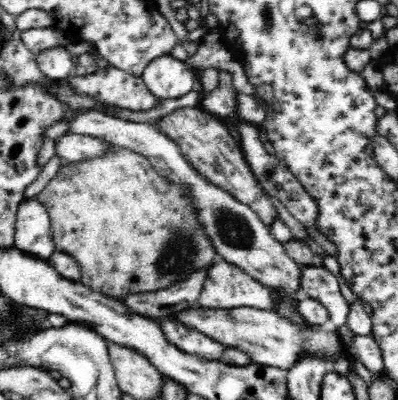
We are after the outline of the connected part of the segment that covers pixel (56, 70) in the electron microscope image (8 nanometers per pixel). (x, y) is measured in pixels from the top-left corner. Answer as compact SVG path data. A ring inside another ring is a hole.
M55 46L36 55L36 62L45 78L49 80L67 78L75 70L76 60L67 46Z

